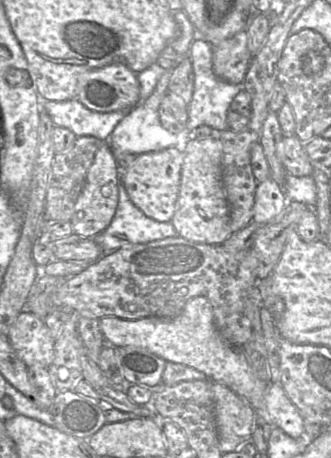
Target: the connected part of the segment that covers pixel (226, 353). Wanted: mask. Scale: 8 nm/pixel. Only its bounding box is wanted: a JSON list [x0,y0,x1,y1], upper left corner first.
[99,296,304,438]

